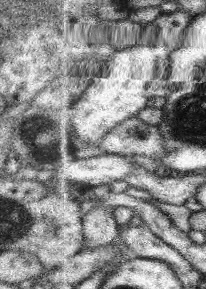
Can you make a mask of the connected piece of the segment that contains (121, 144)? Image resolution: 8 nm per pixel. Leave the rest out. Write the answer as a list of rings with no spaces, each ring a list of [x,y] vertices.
[[[138,116],[114,127],[99,146],[115,155],[144,155],[157,161],[166,156],[165,142],[158,126],[147,125]]]

